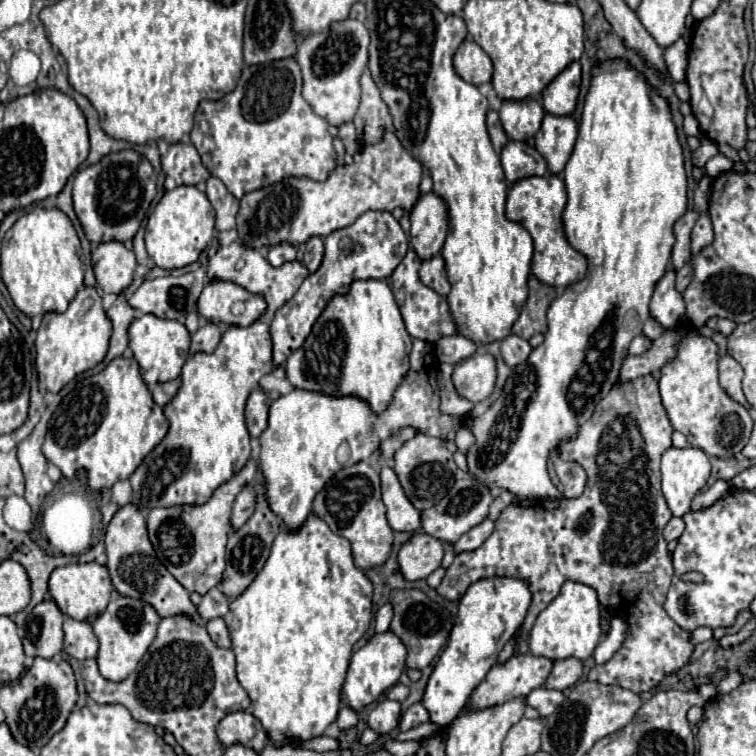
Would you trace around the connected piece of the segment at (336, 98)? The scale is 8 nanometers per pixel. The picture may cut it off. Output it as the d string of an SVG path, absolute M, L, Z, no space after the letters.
M353 18L339 20L337 24L331 24L327 32L305 36L299 42L295 60L303 74L303 98L309 102L315 114L323 116L333 126L353 120L359 108L359 78L367 68L367 48L369 32L363 22Z

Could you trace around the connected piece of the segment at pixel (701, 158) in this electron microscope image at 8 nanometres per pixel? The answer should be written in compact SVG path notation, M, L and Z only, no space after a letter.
M703 136L703 138L701 138L701 146L693 152L693 164L695 164L695 166L705 166L705 162L707 162L709 158L713 158L717 152L719 152L717 146Z

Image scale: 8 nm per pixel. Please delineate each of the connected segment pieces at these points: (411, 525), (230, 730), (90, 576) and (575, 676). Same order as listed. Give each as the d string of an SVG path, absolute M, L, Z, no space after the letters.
M391 466L381 468L381 490L383 490L383 502L387 506L387 520L389 526L395 532L413 532L421 526L419 512L413 508L413 504L407 500L397 474Z
M249 710L227 714L217 726L217 736L225 748L233 744L245 744L257 752L265 746L267 738L261 722Z
M87 562L87 564L69 564L53 570L49 580L49 596L59 604L59 608L75 620L95 620L109 604L113 592L113 582L109 580L109 570L103 564Z
M557 660L545 688L555 688L555 690L567 690L579 682L583 676L583 660Z

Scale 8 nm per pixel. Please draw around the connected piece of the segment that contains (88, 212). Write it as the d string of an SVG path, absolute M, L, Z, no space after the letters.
M135 150L111 152L97 164L79 170L73 182L73 206L89 242L97 246L109 240L131 240L155 196L155 180L149 160Z

